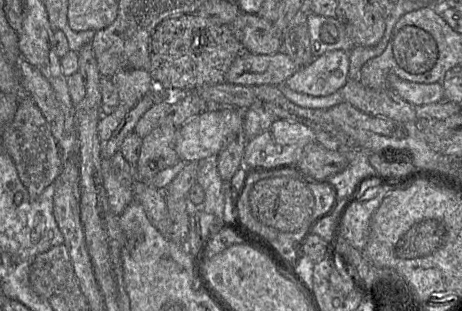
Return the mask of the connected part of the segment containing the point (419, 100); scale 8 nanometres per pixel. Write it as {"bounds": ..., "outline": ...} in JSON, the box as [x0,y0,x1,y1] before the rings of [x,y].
{"bounds":[387,74,444,107],"outline":[[[390,74],[387,82],[391,90],[415,107],[440,102],[444,99],[441,82],[432,84],[409,82],[395,74]]]}

